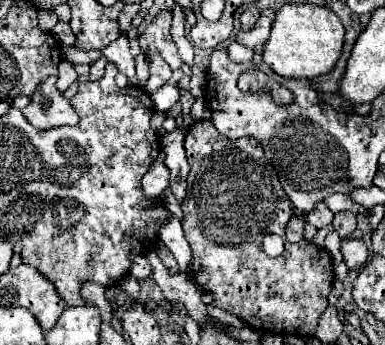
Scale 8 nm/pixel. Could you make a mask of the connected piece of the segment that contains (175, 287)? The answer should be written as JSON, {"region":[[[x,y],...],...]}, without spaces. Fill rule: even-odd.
{"region":[[[152,251],[147,254],[147,259],[152,267],[152,279],[160,289],[164,291],[164,297],[168,301],[180,301],[186,305],[190,317],[196,323],[202,323],[204,317],[208,315],[204,303],[202,303],[202,293],[198,291],[198,287],[194,287],[186,275],[170,275],[168,269],[162,264],[157,254]]]}

